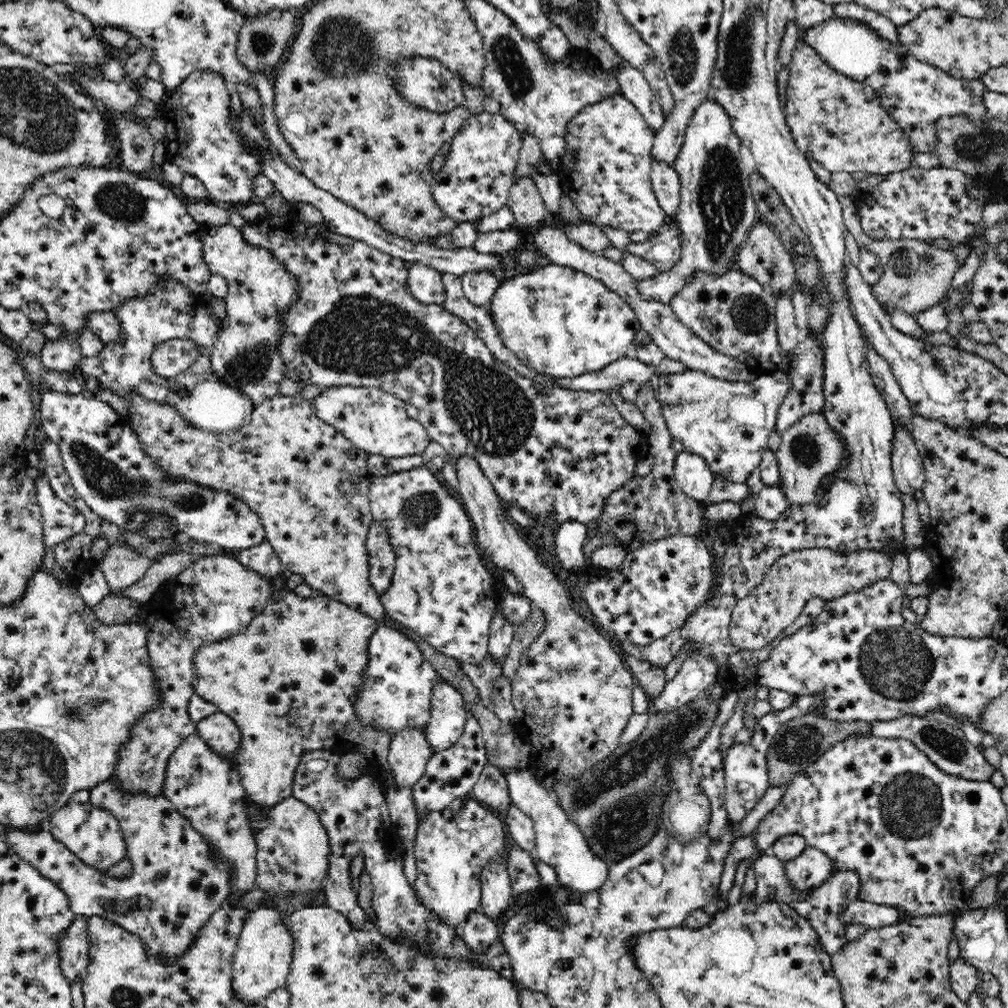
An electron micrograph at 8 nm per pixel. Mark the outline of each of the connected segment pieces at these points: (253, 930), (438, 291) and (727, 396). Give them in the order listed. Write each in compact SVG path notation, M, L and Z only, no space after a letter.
M280 894L276 896L266 896L266 898L260 898L260 906L258 910L250 912L248 918L244 920L244 930L240 934L240 942L238 942L238 950L234 954L234 964L232 964L232 988L234 988L234 994L240 998L242 1004L256 1004L256 1002L264 1002L264 998L268 998L268 994L272 994L274 990L278 988L284 988L286 982L288 982L288 976L290 976L290 966L292 966L292 958L294 958L294 938L292 938L292 930L288 930L288 926L284 926L284 918L290 914L288 910L278 910L274 904L274 900L278 898Z
M408 264L408 290L418 302L442 304L446 298L444 274L424 264Z
M698 370L658 378L658 400L672 438L678 438L686 452L702 456L714 476L744 484L768 450L768 438L776 430L780 406L790 390L792 378L782 370L754 382L728 382Z

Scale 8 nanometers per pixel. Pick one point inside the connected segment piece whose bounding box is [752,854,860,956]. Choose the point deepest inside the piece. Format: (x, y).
(823, 906)

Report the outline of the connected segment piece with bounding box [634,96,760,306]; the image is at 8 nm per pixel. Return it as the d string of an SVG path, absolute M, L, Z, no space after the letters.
M708 98L694 110L688 122L686 140L682 152L676 160L676 174L680 176L680 196L682 208L676 212L676 222L680 230L680 264L670 272L658 274L648 280L638 280L636 290L642 298L650 302L672 304L672 298L702 270L706 274L728 274L734 270L736 254L748 232L758 224L758 210L754 204L754 194L750 186L750 174L740 156L740 138L732 128L732 118L714 98Z

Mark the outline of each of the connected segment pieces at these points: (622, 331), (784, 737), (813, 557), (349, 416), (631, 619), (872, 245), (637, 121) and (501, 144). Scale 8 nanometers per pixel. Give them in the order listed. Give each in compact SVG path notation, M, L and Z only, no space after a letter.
M542 264L536 270L514 272L494 292L488 310L504 346L512 350L524 366L556 380L578 378L588 372L602 372L606 366L630 354L628 350L632 348L636 334L642 330L634 308L622 300L620 294L612 292L604 282L590 278L584 272L576 272L558 264Z
M818 712L786 722L772 738L772 748L768 754L768 784L788 786L796 778L796 774L816 764L824 756L824 752L828 752L832 746L840 744L848 736L866 736L868 730L870 730L870 722L834 722L826 716L820 718Z
M814 548L814 550L800 550L786 554L770 566L766 580L754 588L752 594L742 598L734 612L732 612L732 626L730 626L730 640L734 648L748 650L748 652L762 652L766 650L780 634L800 618L804 606L812 600L822 600L824 604L840 598L848 592L860 592L864 586L874 584L878 580L890 578L894 554L882 554L878 550L828 550L828 548Z
M366 386L322 388L322 392L312 400L312 410L322 422L334 426L340 434L344 434L344 438L370 456L378 454L386 458L422 456L426 446L432 442L428 430L418 420L408 418L406 406L408 404L402 398Z
M672 536L662 538L658 542L648 542L626 556L626 562L618 570L604 570L604 588L600 584L592 584L586 588L586 602L598 622L606 630L614 630L616 638L628 640L634 646L648 646L660 638L666 638L674 630L680 630L692 618L692 612L706 602L706 594L714 574L714 554L710 554L708 546L696 536Z
M848 196L840 200L842 210L844 210L844 222L846 228L850 232L850 236L856 240L856 244L860 248L870 250L872 254L876 254L880 258L880 264L884 268L882 278L872 286L872 294L876 296L878 304L884 306L896 306L906 314L918 314L924 312L936 304L940 304L942 300L946 300L946 296L950 294L950 286L952 280L956 278L956 272L960 270L960 262L952 250L940 250L936 246L932 246L930 242L920 242L920 240L872 240L870 236L864 234L862 226L860 226L860 216L858 216L858 202Z
M624 92L612 94L594 106L586 106L568 128L568 150L556 170L560 190L596 226L606 224L624 232L648 232L652 236L668 220L652 186L654 146L656 130L648 126L646 118Z
M500 112L478 114L452 140L452 150L440 174L434 176L434 200L456 222L482 220L508 206L516 166L524 148L524 136Z

